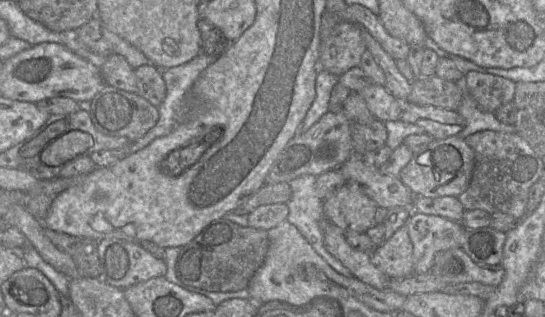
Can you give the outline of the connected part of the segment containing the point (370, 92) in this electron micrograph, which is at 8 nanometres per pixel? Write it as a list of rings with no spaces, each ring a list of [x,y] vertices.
[[[371,84],[359,91],[369,110],[383,122],[401,119],[404,103],[393,96],[385,85]]]

